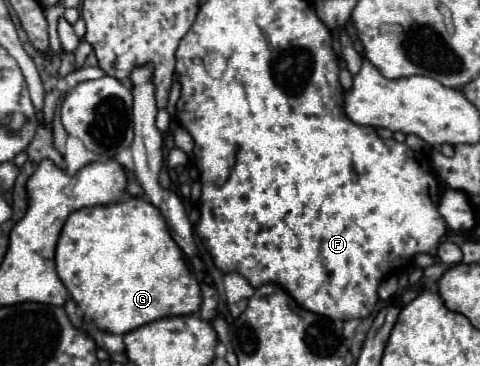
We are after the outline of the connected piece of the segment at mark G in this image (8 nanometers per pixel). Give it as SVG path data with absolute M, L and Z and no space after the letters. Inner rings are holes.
M141 197L71 213L57 243L55 263L83 315L109 333L125 335L161 317L191 315L203 301L199 279L171 239L161 211Z

